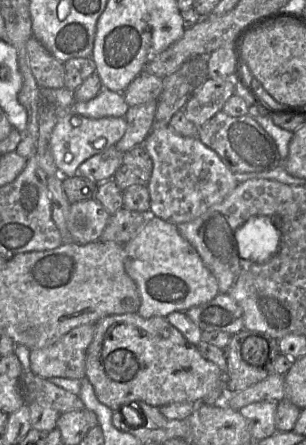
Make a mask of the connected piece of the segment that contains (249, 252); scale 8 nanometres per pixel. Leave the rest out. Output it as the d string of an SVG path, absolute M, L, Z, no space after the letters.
M267 216L249 218L234 236L240 257L255 263L268 261L279 250L281 233Z

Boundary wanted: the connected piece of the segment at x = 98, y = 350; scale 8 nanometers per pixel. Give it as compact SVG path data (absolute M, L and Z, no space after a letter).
M136 313L116 314L95 324L95 334L86 352L85 378L93 386L97 399L112 411L122 411L123 405L145 402L153 407L172 403L201 403L224 386L224 373L205 359L196 345L191 344L165 317L144 318Z

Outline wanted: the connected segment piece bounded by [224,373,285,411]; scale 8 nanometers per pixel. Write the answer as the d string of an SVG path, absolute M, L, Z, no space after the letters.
M273 373L263 381L230 395L226 394L224 404L233 410L239 411L241 408L256 402L278 403L285 399L285 377Z

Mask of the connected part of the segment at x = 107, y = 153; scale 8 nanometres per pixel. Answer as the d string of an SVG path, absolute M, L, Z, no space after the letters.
M115 146L110 147L82 162L78 167L76 176L89 178L96 183L113 179L122 158L123 152L117 150Z

